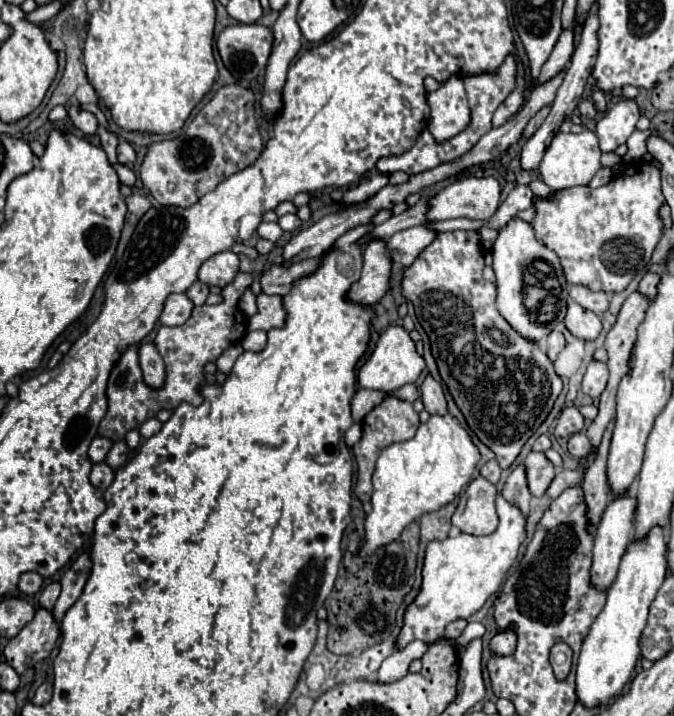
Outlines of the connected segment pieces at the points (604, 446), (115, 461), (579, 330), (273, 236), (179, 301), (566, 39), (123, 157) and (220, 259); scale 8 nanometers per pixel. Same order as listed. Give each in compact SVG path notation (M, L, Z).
M612 422L604 432L602 444L598 448L598 456L594 464L584 472L584 502L586 502L586 518L588 518L588 530L590 534L596 532L596 526L602 518L602 512L610 504L610 488L606 480L606 458L608 458L608 448L610 448L610 438L612 438Z
M124 440L114 442L114 446L110 448L110 452L108 452L108 456L106 456L106 464L108 464L112 470L116 470L116 468L120 468L120 466L124 466L124 464L128 462L128 454L130 454L130 450L128 450L128 446L126 446Z
M576 302L568 304L568 312L566 312L566 318L564 318L564 324L566 324L568 332L572 336L580 338L580 340L594 340L594 338L598 338L598 334L602 330L600 318L594 312L584 310Z
M262 222L258 226L258 234L270 242L278 242L282 236L282 228L278 226L278 222Z
M170 294L164 302L164 310L160 314L162 326L180 326L190 318L194 304L188 300L186 294Z
M566 30L562 32L562 36L558 38L548 62L542 66L542 74L540 74L540 84L544 84L546 80L550 80L552 76L556 76L568 62L570 62L570 56L574 52L574 46L572 46L572 30Z
M120 140L120 144L118 144L118 162L130 166L130 164L134 164L134 160L136 160L134 148L126 140Z
M226 250L226 252L220 252L220 254L208 258L202 264L198 278L200 278L200 282L204 282L208 286L224 288L234 280L236 274L238 274L238 256L230 250Z

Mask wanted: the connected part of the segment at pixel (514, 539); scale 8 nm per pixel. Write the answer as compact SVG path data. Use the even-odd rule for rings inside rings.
M500 496L500 524L488 536L458 534L446 540L434 540L426 548L422 590L404 614L404 628L398 636L398 648L404 648L412 640L438 642L446 624L458 618L468 618L478 612L484 602L500 588L506 572L512 568L520 542L526 538L526 516L518 506L506 502Z

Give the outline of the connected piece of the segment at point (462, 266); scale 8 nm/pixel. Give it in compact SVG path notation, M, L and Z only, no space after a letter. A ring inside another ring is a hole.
M454 230L454 232L440 232L438 238L434 238L434 242L430 246L426 246L426 250L422 250L422 254L408 266L404 268L402 272L402 296L414 304L414 310L416 310L416 316L418 316L418 322L422 324L424 332L428 334L430 338L430 348L432 348L432 356L438 364L438 372L440 372L440 378L442 382L446 384L448 392L452 394L456 406L460 408L460 412L464 414L470 430L480 438L480 442L484 442L494 454L496 454L496 460L502 468L508 468L516 456L520 454L522 446L526 444L526 440L538 430L538 426L546 420L548 412L552 410L554 406L554 400L558 398L560 390L562 390L562 380L558 378L558 374L554 372L554 366L552 362L548 360L548 356L540 350L540 346L536 342L530 342L526 338L522 338L518 332L512 330L512 326L500 316L500 312L496 310L496 286L492 282L486 282L482 278L482 270L484 270L484 256L482 256L482 248L480 248L480 238L478 238L478 232L466 232L466 230Z

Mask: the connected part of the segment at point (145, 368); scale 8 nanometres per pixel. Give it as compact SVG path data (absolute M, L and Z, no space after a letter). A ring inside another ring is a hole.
M152 342L142 344L138 356L140 356L140 368L144 372L144 382L152 388L160 388L164 384L166 372L164 372L164 360L158 354L156 346Z

